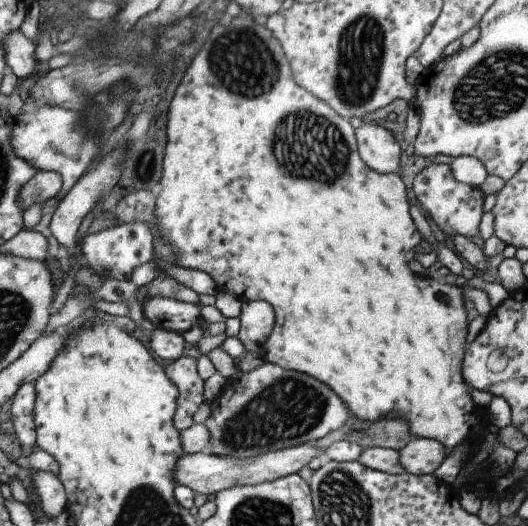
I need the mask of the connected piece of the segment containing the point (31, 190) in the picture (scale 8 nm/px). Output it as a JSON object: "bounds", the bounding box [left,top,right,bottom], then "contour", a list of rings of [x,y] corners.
{"bounds":[18,171,61,210],"contour":[[[37,171],[18,190],[18,206],[24,210],[31,204],[44,203],[49,198],[53,198],[53,193],[57,192],[60,187],[61,180],[57,174]]]}

